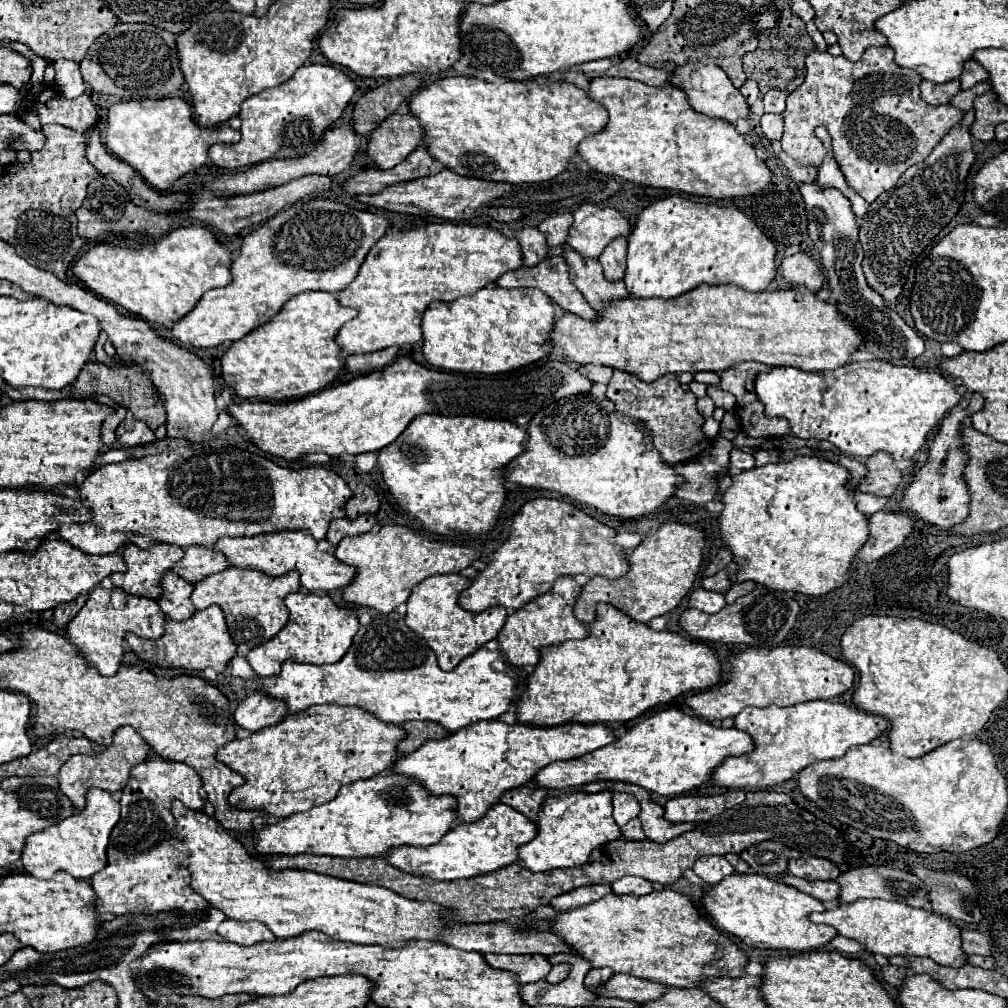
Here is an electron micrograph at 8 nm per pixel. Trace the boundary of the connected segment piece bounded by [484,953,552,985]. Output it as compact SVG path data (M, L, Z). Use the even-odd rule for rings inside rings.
M488 953L488 955L484 955L484 959L496 969L512 971L514 975L518 975L518 981L522 985L544 979L552 967L552 963L544 955L496 955L496 953Z

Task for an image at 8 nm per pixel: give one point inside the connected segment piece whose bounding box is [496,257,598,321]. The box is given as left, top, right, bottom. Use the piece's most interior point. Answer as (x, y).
(552, 279)

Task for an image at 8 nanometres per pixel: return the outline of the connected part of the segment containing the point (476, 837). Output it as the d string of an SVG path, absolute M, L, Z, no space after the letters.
M498 803L494 805L484 819L476 823L460 823L454 831L448 831L440 843L430 847L398 847L392 849L386 861L410 875L430 877L436 881L454 881L486 875L508 867L518 861L518 847L530 843L538 835L538 825L526 819L516 809Z

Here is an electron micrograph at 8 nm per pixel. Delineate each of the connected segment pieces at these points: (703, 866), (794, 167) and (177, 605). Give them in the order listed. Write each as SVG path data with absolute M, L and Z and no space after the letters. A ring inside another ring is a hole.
M700 857L692 869L708 885L716 885L734 873L734 867L724 857Z
M772 141L772 147L774 147L774 151L780 155L782 163L786 165L790 177L792 177L796 183L812 183L812 181L816 181L816 167L802 165L802 163L798 163L796 159L790 159L790 155L786 155L786 153L782 151L780 141Z
M168 571L162 579L162 595L158 599L158 605L174 621L190 619L190 615L196 613L194 605L190 603L192 591L194 591L194 585L182 581L178 575Z

